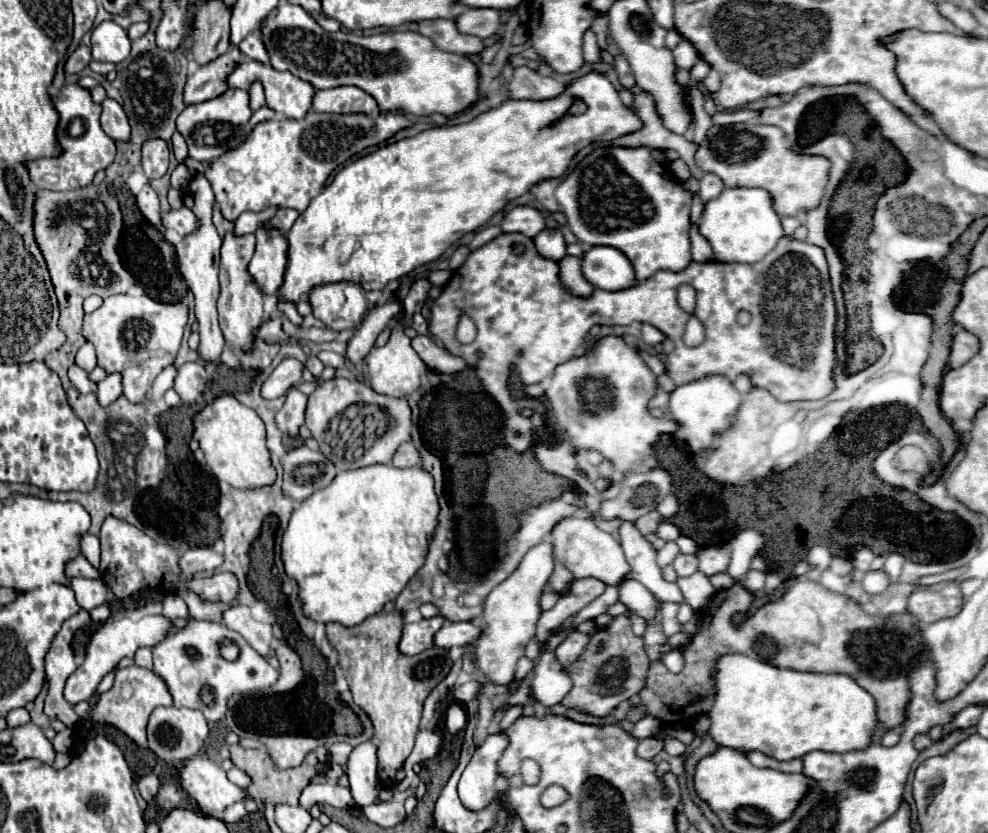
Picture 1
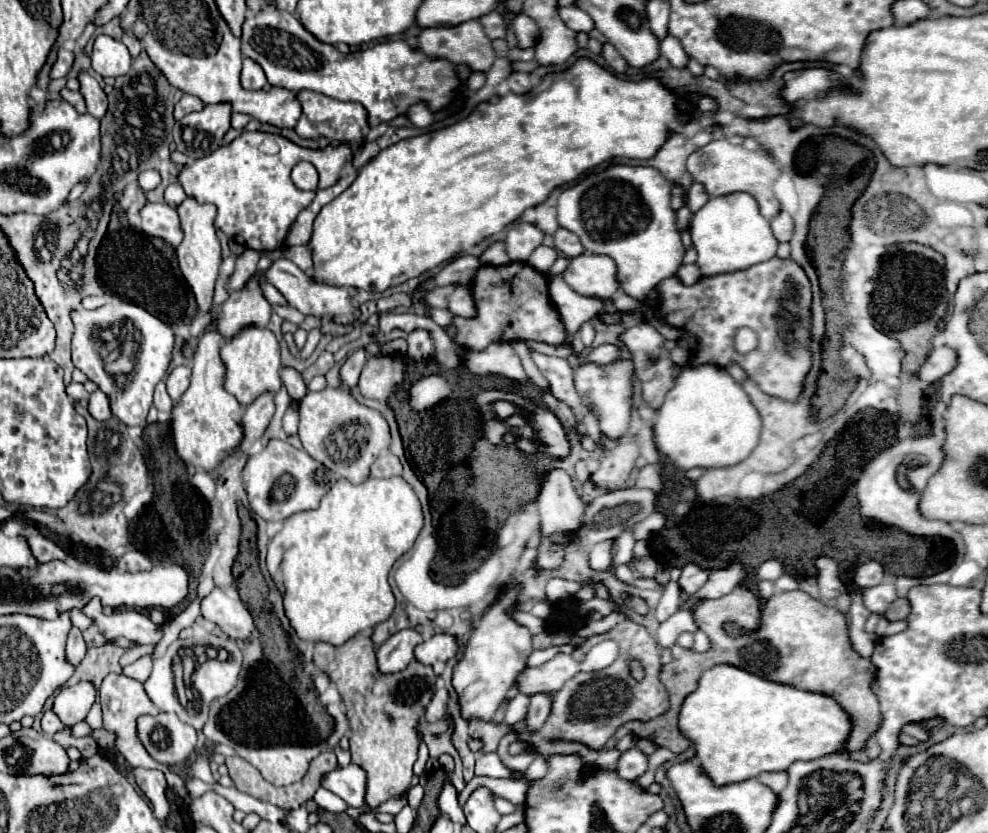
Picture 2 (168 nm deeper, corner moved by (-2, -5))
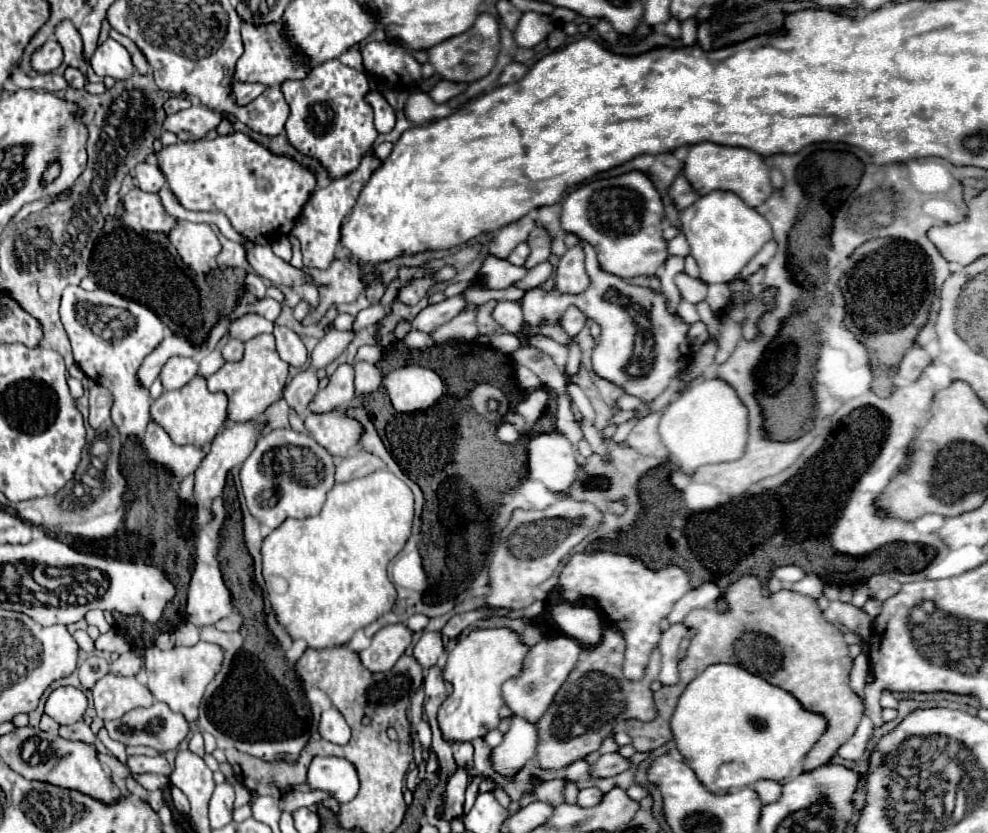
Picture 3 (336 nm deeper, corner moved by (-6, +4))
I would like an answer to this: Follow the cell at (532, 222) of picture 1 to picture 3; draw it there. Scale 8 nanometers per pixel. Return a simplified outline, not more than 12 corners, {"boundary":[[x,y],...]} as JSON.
{"boundary":[[530,217],[504,225],[488,243],[492,255],[508,257],[536,223]]}

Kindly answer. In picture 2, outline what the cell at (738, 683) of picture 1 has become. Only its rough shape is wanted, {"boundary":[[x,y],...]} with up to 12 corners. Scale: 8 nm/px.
{"boundary":[[732,664],[678,726],[720,786],[846,750],[828,694]]}

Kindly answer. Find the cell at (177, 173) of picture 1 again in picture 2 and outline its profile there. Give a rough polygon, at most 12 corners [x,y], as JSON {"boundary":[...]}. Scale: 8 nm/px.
{"boundary":[[176,182],[166,188],[168,206],[178,208],[186,198],[184,188]]}

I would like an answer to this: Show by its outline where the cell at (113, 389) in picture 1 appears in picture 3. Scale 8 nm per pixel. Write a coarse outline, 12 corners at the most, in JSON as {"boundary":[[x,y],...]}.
{"boundary":[[106,387],[90,389],[90,423],[98,429],[110,417],[112,397]]}

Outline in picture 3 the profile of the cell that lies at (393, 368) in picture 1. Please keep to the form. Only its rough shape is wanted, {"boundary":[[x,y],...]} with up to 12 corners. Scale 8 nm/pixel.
{"boundary":[[372,363],[354,365],[358,395],[374,393],[382,373]]}

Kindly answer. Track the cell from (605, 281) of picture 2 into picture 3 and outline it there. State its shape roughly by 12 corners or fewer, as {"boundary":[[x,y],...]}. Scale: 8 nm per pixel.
{"boundary":[[570,247],[558,261],[558,293],[580,295],[588,287],[582,247]]}

